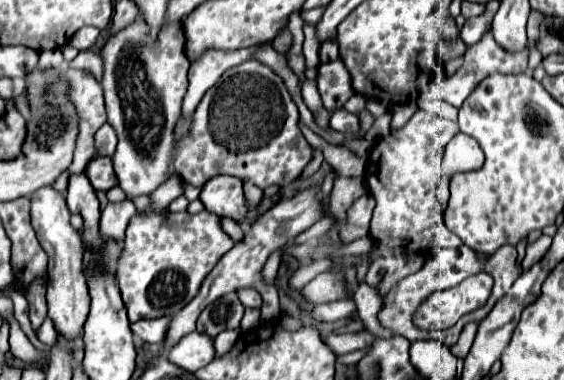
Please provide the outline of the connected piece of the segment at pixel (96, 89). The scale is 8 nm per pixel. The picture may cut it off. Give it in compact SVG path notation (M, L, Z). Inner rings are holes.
M66 68L64 72L60 72L62 78L68 84L68 100L74 104L76 108L76 116L78 116L78 138L76 138L76 152L74 152L74 160L72 164L66 168L66 172L62 172L58 176L58 180L52 184L52 188L56 188L58 192L66 192L68 188L68 178L72 174L80 174L86 170L86 164L96 156L96 148L94 148L94 134L96 130L106 122L106 112L104 112L104 96L102 96L102 88L100 84L94 80L94 76L90 72L84 70L74 70L74 68Z

